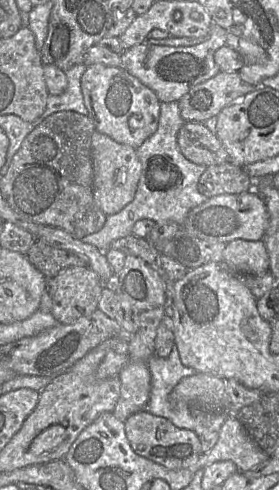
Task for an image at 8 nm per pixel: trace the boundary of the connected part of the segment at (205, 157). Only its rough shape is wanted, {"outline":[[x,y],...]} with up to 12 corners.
{"outline":[[185,121],[182,154],[208,167],[230,160],[218,137],[201,122]]}

